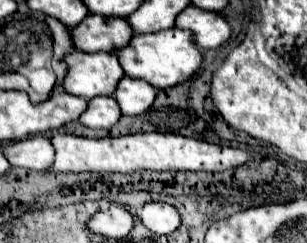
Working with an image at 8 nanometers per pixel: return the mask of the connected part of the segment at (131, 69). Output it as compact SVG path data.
M177 27L153 35L135 35L135 39L121 47L121 51L115 51L115 55L119 55L119 63L129 77L143 79L155 89L173 87L187 81L201 65L201 51L195 47L193 35Z

